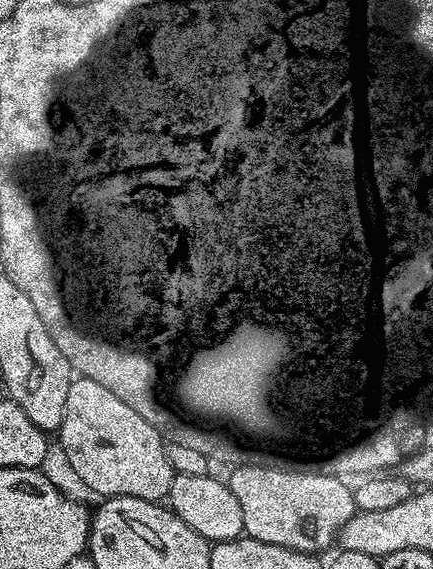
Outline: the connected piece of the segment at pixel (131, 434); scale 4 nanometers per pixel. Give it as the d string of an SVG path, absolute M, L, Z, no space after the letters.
M73 379L70 394L66 394L66 410L58 439L73 474L90 491L97 492L100 498L129 496L160 502L167 497L174 473L168 461L165 437L161 436L157 428L150 426L150 422L146 422L142 414L130 410L130 406L126 406L126 402L118 398L118 394L110 394L106 386L98 386L98 382L93 380Z

